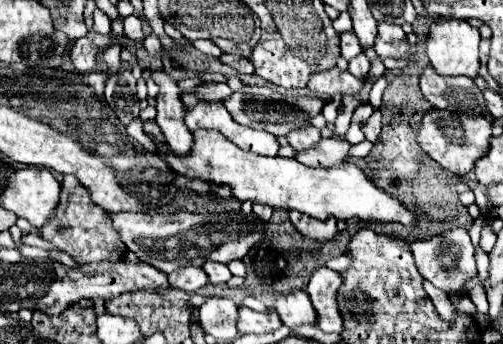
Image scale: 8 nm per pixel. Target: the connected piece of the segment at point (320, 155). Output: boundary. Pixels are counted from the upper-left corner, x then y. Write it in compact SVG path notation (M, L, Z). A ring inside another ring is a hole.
M336 138L320 140L316 148L310 148L306 152L296 152L294 158L306 166L336 166L346 162L350 144L340 142Z

